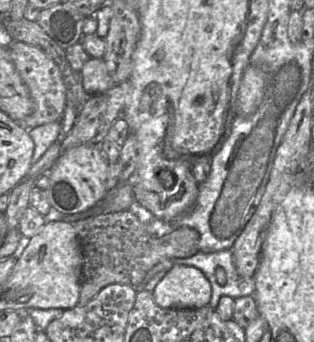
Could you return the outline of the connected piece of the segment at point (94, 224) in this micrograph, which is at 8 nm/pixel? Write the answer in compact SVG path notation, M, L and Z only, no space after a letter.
M130 210L100 214L70 223L76 230L83 260L77 306L85 306L103 288L114 283L143 290L147 273L157 263L169 258L189 258L199 251L200 235L195 229L182 226L163 236L151 235L146 225Z

